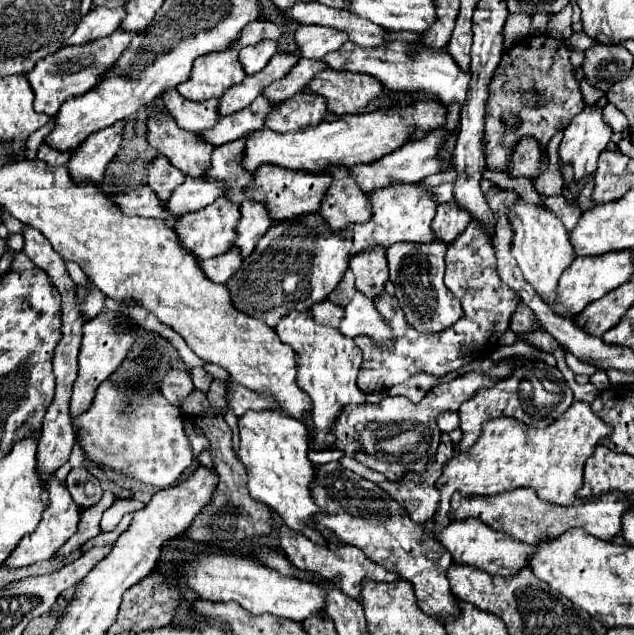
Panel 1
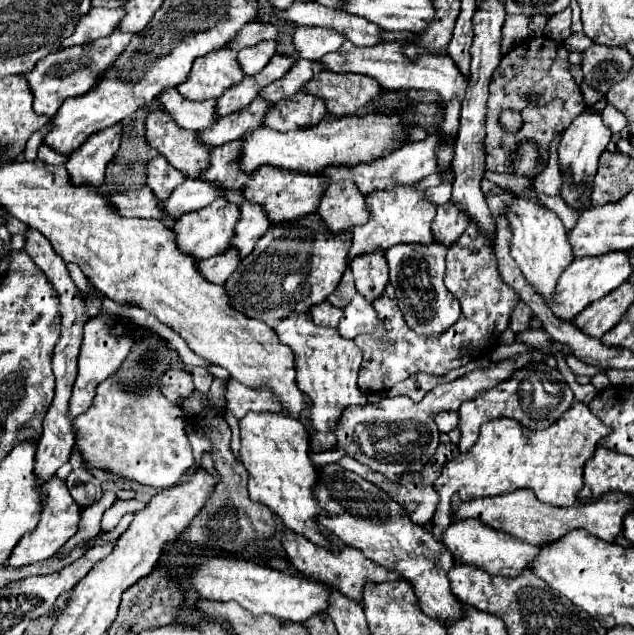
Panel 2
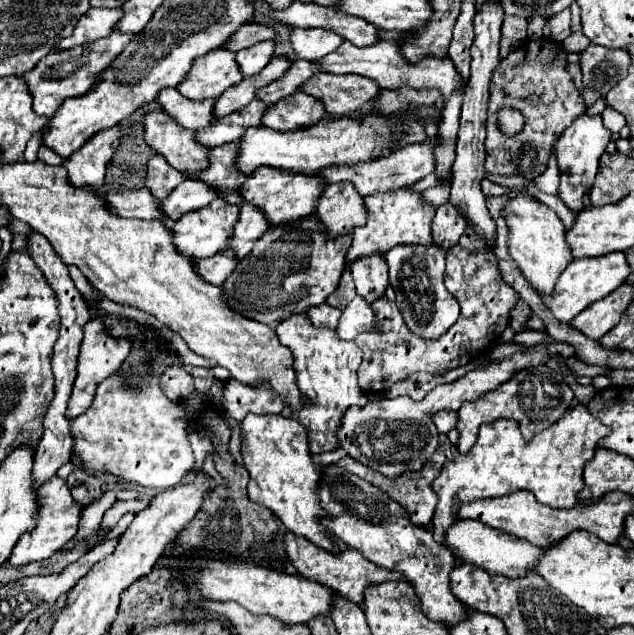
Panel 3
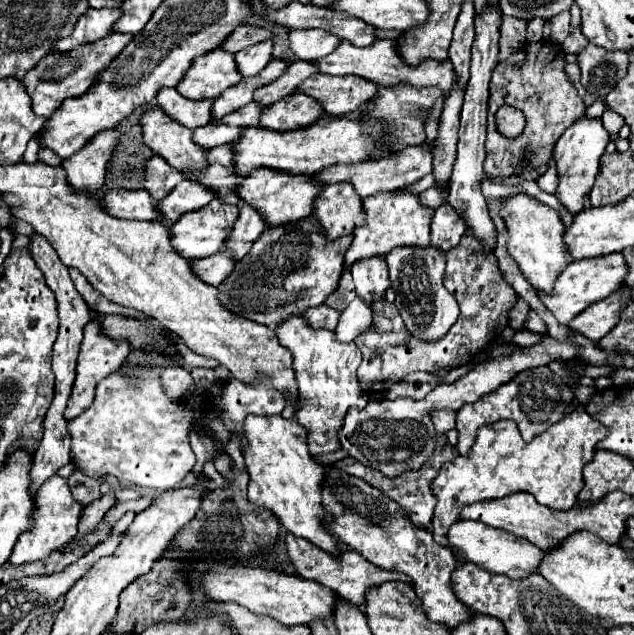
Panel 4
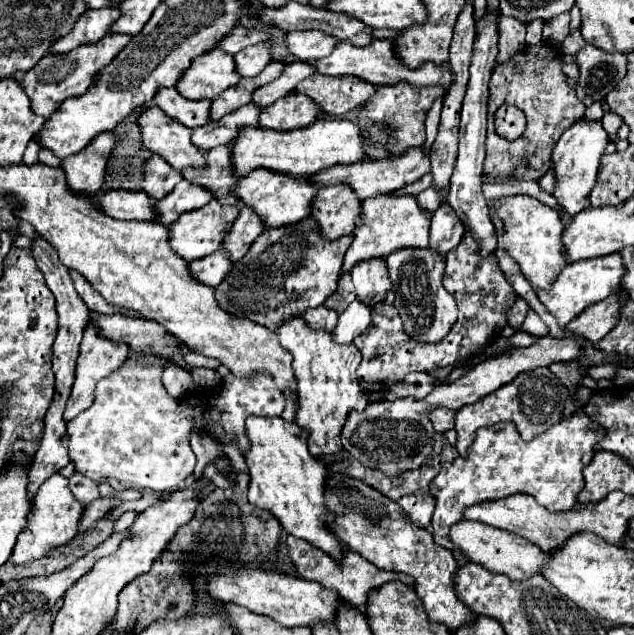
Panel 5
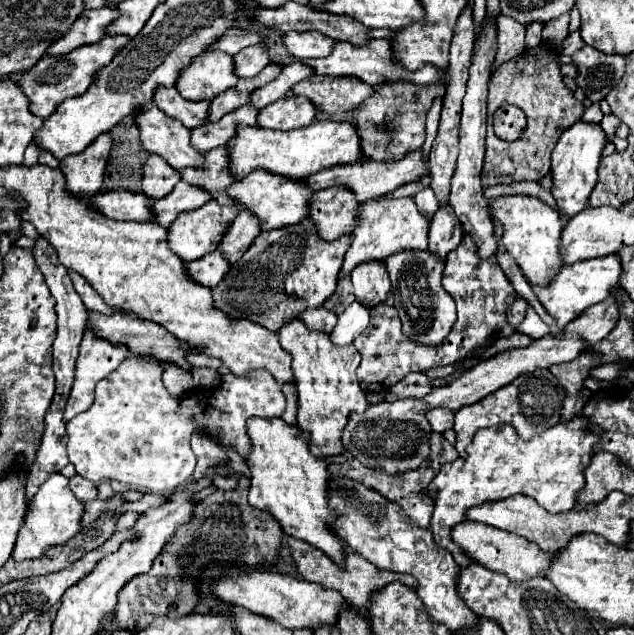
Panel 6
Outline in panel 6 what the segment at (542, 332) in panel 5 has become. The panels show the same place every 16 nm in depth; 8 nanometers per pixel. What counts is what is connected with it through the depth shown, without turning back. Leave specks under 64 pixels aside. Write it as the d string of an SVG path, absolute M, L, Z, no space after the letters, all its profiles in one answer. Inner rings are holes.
M528 308L524 322L516 328L516 332L524 334L524 336L528 336L528 338L532 338L532 340L536 340L536 338L542 338L542 336L550 334L550 328L548 328L548 326L542 326L542 320L538 318L538 314Z

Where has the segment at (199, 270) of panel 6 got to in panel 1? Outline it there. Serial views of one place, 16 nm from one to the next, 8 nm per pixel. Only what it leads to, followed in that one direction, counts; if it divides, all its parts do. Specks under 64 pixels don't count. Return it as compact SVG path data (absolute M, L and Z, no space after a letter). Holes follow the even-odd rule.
M230 248L222 256L200 260L200 268L202 268L204 276L208 280L212 280L214 284L224 284L232 276L232 272L236 272L236 268L240 268L240 264L242 264L242 256L240 256L240 252L236 252L236 248Z

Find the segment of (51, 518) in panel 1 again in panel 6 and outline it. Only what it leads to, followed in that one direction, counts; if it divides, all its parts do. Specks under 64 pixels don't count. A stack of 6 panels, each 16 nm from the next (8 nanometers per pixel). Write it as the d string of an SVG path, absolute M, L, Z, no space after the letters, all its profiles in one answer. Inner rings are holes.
M52 474L28 504L26 524L24 524L24 528L20 528L20 536L16 540L12 558L20 560L20 562L34 560L34 558L42 556L48 548L66 544L72 536L78 534L82 514L84 514L84 504L68 488L68 478L64 478L62 474Z

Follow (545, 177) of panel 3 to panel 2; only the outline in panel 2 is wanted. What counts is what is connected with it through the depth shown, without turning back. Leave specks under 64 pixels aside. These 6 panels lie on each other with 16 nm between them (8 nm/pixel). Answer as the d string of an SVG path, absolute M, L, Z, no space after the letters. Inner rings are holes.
M562 133L557 134L551 142L547 168L533 180L533 184L539 192L551 196L560 194L560 186L562 184L562 174L560 172L557 155L557 146L561 137Z

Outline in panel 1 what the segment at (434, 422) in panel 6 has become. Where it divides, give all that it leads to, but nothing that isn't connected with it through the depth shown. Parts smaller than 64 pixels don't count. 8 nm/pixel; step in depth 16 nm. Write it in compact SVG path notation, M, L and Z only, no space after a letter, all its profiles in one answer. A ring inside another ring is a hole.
M442 412L442 414L438 414L436 424L442 432L452 432L454 428L458 428L458 414L456 412Z

